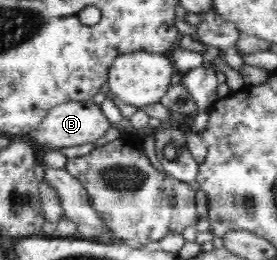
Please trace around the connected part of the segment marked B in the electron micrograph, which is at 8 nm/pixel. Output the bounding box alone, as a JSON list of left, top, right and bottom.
[34,100,111,148]

